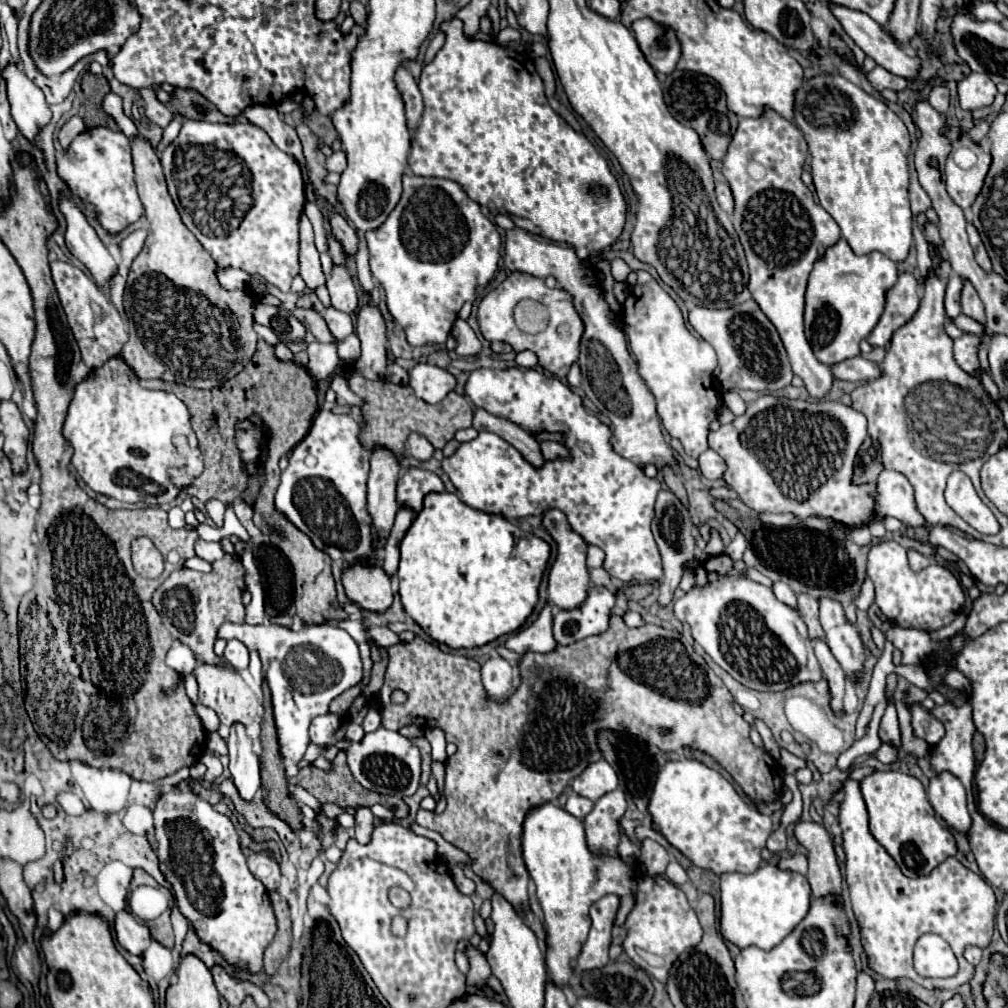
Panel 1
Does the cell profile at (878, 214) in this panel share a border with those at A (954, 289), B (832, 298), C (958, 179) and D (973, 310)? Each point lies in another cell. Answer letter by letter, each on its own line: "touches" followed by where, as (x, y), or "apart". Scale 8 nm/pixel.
A: apart
B: touches (867, 252)
C: apart
D: apart

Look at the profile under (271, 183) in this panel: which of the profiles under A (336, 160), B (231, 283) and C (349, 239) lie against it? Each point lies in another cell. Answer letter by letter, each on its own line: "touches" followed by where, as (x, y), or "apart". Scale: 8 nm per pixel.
A: apart
B: touches (234, 267)
C: touches (301, 178)

